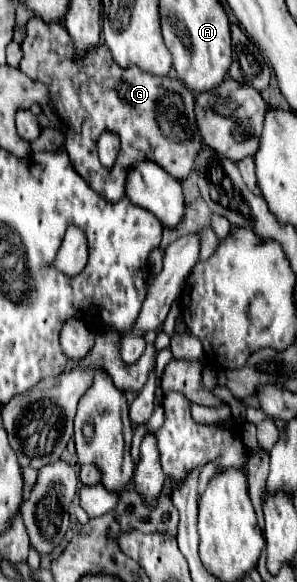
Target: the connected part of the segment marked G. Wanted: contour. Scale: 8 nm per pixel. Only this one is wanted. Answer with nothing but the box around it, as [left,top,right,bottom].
[20,16,202,202]

